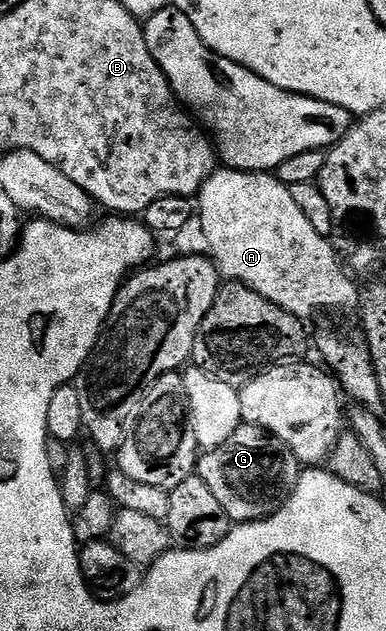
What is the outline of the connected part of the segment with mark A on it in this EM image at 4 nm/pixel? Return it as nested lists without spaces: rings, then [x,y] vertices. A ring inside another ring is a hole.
[[[229,168],[215,169],[214,173],[210,175],[202,189],[196,195],[196,210],[200,215],[202,214],[202,234],[206,237],[206,246],[209,257],[212,259],[215,266],[218,267],[221,277],[226,280],[235,280],[243,282],[246,286],[253,287],[254,290],[260,292],[262,296],[274,302],[287,310],[288,313],[294,314],[297,318],[303,320],[310,320],[317,310],[346,310],[349,306],[357,307],[360,302],[359,287],[354,287],[354,282],[348,275],[342,271],[342,266],[338,263],[338,254],[330,247],[331,239],[316,232],[309,223],[308,217],[300,210],[298,204],[292,198],[290,187],[285,186],[283,182],[270,172],[255,172],[253,170],[232,170]]]

